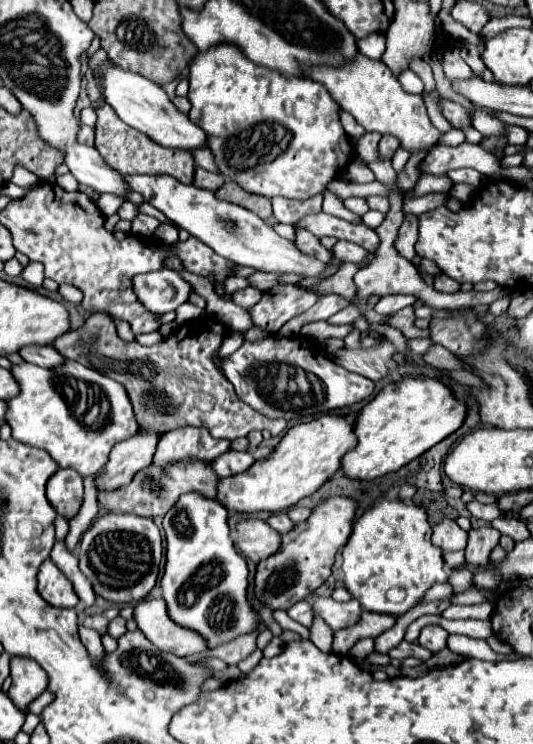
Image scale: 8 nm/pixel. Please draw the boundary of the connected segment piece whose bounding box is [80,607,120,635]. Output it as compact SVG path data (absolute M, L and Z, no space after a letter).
M110 607L110 609L106 609L104 613L100 613L100 615L83 615L80 617L81 625L88 625L88 628L96 629L98 633L106 633L106 629L108 629L108 625L110 625L110 621L114 619L114 617L118 617L118 613L120 613L120 609L118 607Z

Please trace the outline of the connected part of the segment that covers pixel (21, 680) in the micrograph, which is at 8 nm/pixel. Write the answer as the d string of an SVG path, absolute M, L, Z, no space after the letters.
M12 657L10 659L10 677L12 685L8 689L8 695L12 701L26 711L26 705L34 701L48 685L48 675L36 661L28 661L28 657Z

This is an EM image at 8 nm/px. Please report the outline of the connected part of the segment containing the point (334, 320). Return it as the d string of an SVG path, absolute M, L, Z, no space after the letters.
M350 305L350 307L338 311L336 315L332 315L328 319L328 323L330 325L346 325L346 323L354 323L358 317L362 317L362 309L358 305Z

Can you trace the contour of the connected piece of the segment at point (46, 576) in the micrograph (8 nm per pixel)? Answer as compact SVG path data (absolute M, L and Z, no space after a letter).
M50 559L40 565L38 591L54 607L76 607L80 601L72 589L72 583L52 565Z

